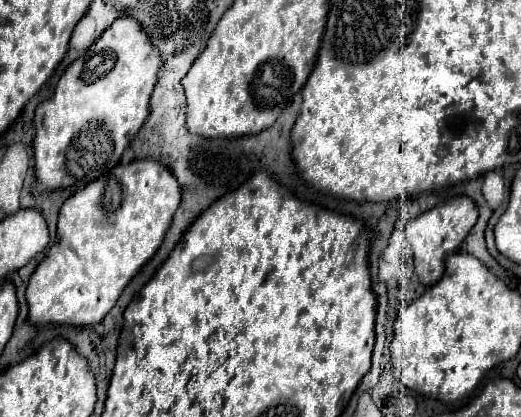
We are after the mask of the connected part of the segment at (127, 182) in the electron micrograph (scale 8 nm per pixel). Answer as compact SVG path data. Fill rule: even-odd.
M149 160L145 164L151 164L151 168L139 168L139 162L133 162L129 166L115 166L111 174L103 176L103 178L97 178L95 182L91 182L87 188L75 192L71 198L67 198L59 210L59 224L57 224L57 244L49 250L49 254L45 256L45 260L37 266L37 270L33 272L31 280L29 280L29 286L27 286L27 304L29 304L29 320L37 326L43 326L43 324L73 324L73 326L91 326L91 324L97 324L105 318L105 314L115 306L115 302L119 300L121 292L125 290L125 286L129 284L129 280L141 270L143 264L147 264L153 254L157 252L157 248L161 246L163 242L163 236L171 224L171 218L179 206L179 200L181 200L181 188L175 180L175 176L171 174L169 168L165 168L163 164L159 164L157 160Z

